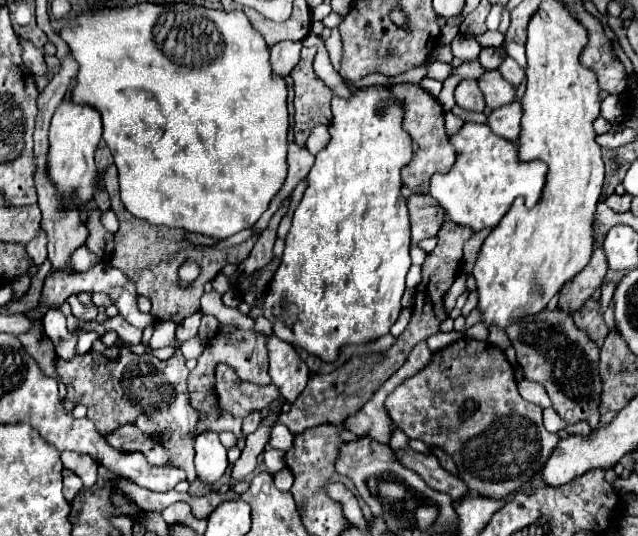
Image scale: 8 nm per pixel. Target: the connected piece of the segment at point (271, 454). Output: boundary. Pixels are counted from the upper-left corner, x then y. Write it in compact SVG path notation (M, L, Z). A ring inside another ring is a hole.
M265 448L265 468L267 468L267 472L269 474L275 474L275 472L279 472L281 468L285 468L285 464L283 464L283 454L285 452L281 452L281 450L273 450L273 448Z

